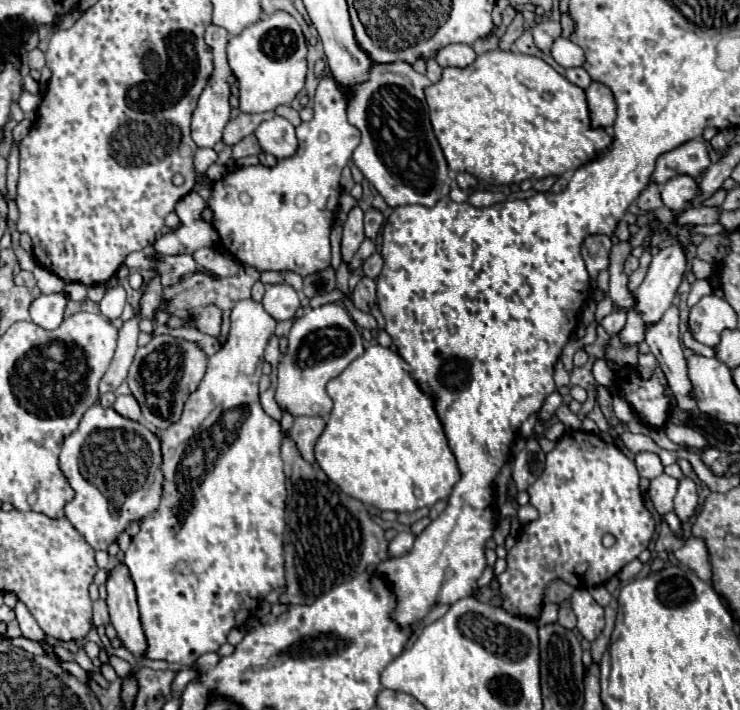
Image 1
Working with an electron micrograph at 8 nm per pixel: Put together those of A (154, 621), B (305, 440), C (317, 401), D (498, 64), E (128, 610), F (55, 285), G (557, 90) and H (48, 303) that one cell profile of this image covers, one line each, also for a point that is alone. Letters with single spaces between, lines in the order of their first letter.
A
B
C
D G
E
F
H

